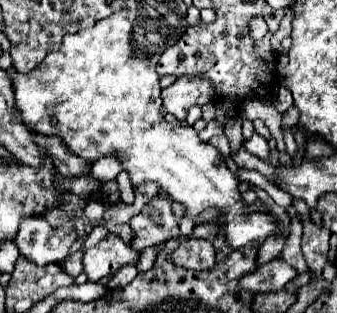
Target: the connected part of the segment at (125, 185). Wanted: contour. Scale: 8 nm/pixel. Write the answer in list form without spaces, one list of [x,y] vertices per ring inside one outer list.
[[[125,170],[122,171],[116,180],[120,191],[120,200],[125,204],[132,204],[135,199],[135,193],[128,173]]]

